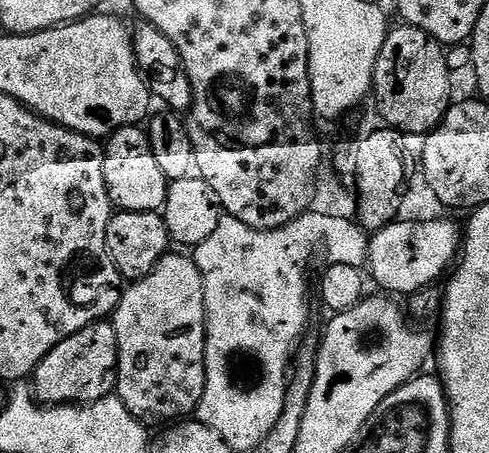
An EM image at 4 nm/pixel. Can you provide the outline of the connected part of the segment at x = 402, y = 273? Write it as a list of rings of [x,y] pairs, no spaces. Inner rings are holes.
[[[398,218],[385,228],[380,228],[377,232],[372,233],[369,241],[369,263],[367,265],[368,275],[378,284],[380,291],[385,294],[397,294],[410,296],[420,289],[432,287],[445,272],[445,270],[456,261],[460,248],[463,244],[463,232],[451,220],[423,220],[415,222]]]

